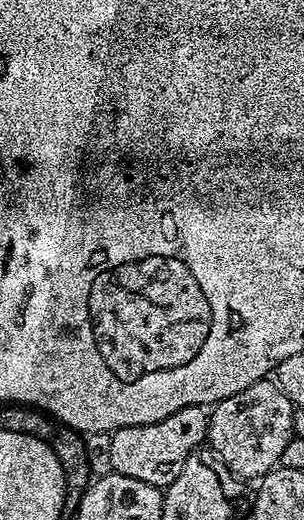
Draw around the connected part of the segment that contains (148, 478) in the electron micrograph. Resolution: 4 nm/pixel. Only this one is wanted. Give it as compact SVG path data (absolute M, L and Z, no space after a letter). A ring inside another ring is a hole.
M183 407L178 413L170 413L162 421L154 421L146 425L130 425L119 427L111 432L110 441L111 464L113 472L126 477L134 477L134 481L146 481L146 485L166 489L182 473L182 465L208 437L209 412L204 407Z

